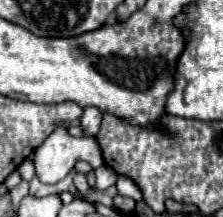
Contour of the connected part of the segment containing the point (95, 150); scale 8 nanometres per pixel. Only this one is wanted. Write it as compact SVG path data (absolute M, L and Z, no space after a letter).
M66 127L54 129L54 133L36 149L36 175L42 183L58 183L76 165L76 161L88 161L94 169L104 165L100 159L100 147L94 137L72 137Z

